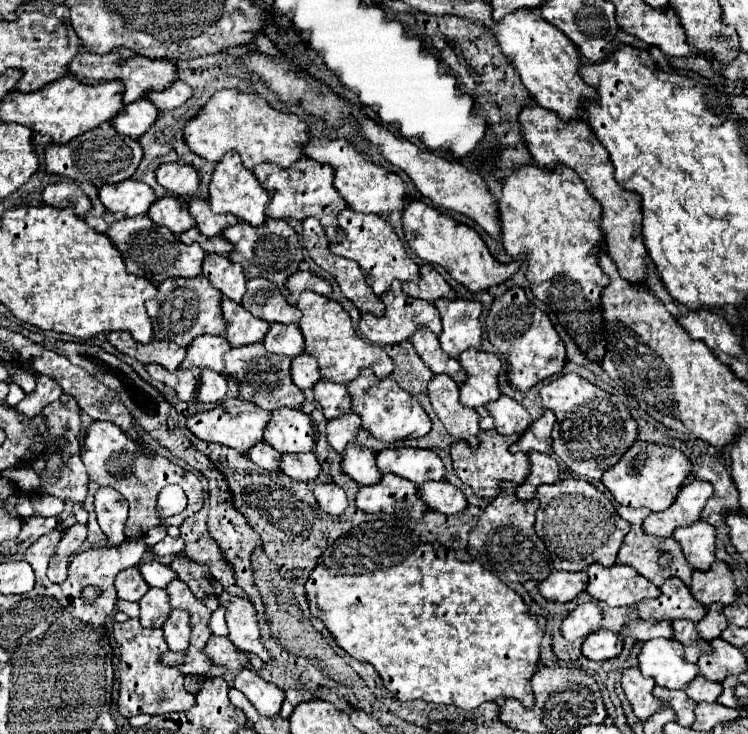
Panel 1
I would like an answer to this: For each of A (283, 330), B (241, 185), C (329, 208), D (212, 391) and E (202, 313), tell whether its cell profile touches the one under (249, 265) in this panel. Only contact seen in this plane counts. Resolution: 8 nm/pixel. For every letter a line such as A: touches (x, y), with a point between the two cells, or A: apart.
A: apart
B: touches (253, 225)
C: touches (276, 218)
D: apart
E: apart

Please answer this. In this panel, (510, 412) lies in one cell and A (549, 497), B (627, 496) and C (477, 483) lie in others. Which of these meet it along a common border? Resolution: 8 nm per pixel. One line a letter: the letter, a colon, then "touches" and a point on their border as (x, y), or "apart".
A: apart
B: apart
C: touches (505, 434)

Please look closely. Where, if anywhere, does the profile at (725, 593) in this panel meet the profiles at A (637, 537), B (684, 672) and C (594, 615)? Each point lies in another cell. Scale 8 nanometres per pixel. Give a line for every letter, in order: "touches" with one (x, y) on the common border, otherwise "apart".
A: touches (691, 578)
B: apart
C: apart

